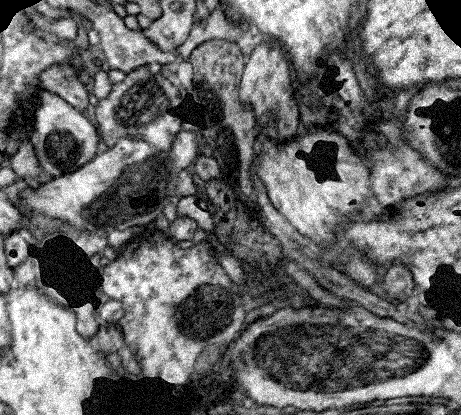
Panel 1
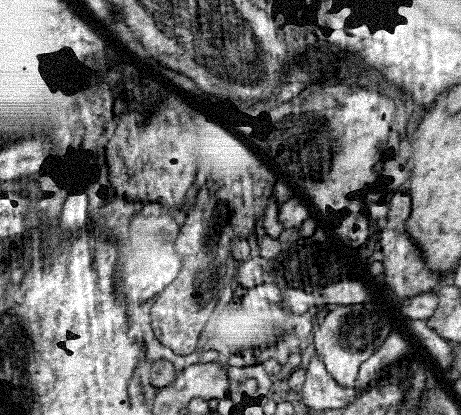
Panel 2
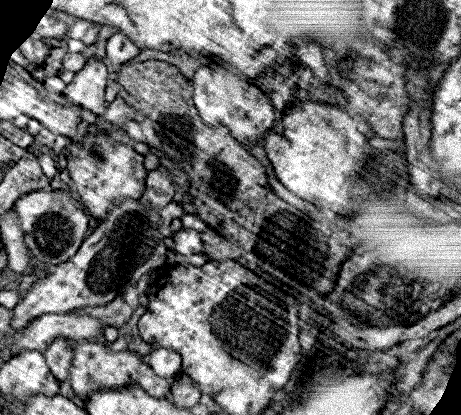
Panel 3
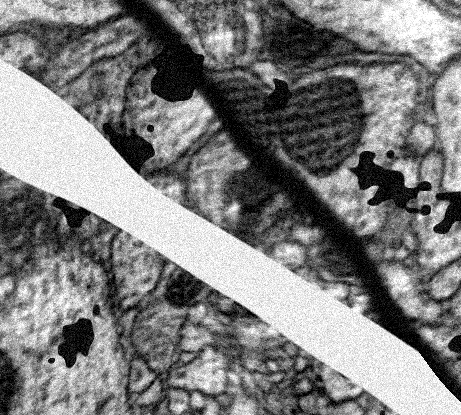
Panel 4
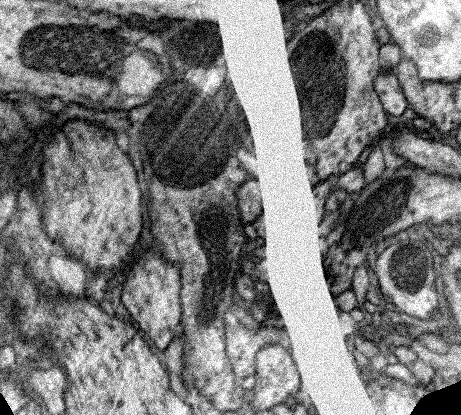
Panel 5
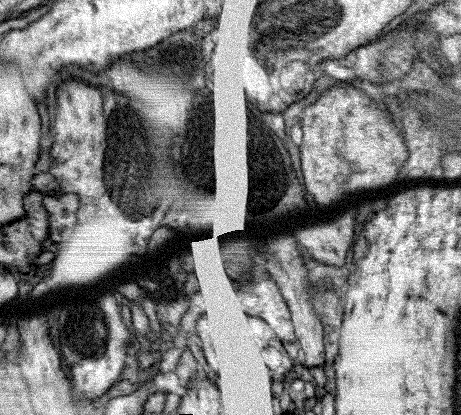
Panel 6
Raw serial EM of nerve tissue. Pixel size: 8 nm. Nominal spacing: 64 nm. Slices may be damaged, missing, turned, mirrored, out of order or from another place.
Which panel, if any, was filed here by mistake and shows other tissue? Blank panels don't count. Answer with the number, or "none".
none

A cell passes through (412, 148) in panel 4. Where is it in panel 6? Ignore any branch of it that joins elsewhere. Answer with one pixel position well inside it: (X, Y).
(43, 183)

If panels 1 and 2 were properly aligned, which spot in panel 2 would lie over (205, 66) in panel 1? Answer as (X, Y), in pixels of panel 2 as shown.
(187, 328)

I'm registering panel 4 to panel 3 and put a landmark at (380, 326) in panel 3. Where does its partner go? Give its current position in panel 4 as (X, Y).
(246, 15)

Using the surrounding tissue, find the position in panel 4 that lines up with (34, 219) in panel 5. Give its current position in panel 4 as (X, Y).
(127, 69)

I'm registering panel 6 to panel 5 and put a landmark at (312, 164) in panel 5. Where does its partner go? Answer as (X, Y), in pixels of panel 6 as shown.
(151, 236)

